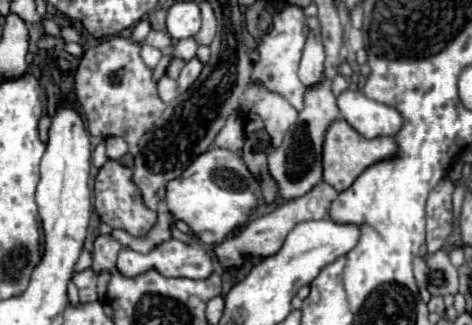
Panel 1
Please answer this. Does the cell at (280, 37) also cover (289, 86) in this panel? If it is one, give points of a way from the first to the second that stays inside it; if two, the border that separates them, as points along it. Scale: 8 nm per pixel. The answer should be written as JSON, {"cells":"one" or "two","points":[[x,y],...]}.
{"cells":"one","points":[[278,60]]}

